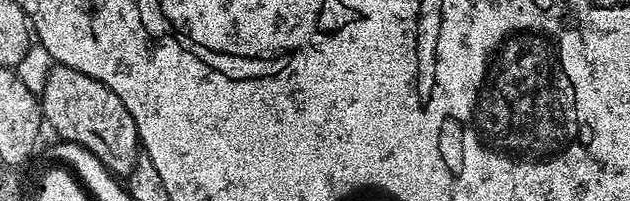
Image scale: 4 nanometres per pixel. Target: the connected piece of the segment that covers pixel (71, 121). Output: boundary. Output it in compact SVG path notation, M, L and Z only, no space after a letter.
M55 64L41 93L41 107L46 127L52 128L60 141L85 146L89 154L101 158L114 176L125 178L134 170L141 155L137 126L129 110L125 110L125 102L100 80L81 74L81 70Z

